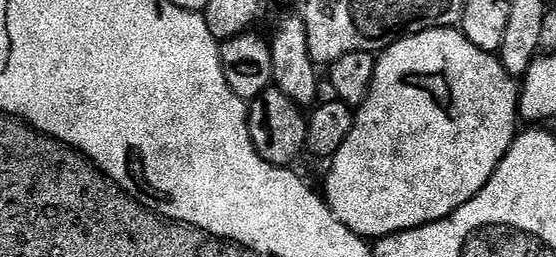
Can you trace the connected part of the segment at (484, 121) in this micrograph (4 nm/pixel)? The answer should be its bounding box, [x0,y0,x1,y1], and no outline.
[325,27,519,239]

